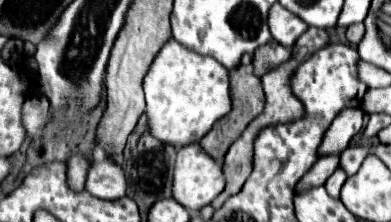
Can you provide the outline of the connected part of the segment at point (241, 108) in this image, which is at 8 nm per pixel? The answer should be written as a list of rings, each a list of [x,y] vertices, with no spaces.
[[[238,66],[234,70],[230,70],[230,88],[232,88],[232,112],[224,118],[220,118],[214,128],[208,132],[208,136],[204,136],[200,140],[202,148],[212,156],[216,158],[218,162],[224,160],[228,148],[232,146],[232,142],[244,132],[244,128],[264,110],[264,92],[262,92],[262,84],[260,84],[260,78],[254,74],[254,68],[252,66]]]

